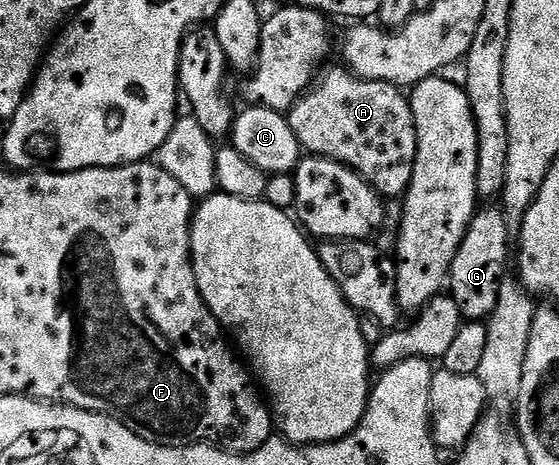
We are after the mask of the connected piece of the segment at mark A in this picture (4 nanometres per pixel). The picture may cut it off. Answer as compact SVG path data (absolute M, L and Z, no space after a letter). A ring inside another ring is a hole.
M339 65L327 73L326 79L319 78L305 93L294 100L288 112L292 133L300 141L307 156L319 155L332 161L340 161L364 177L370 186L383 197L402 197L410 188L412 169L416 165L416 121L412 117L412 105L403 88L388 81L361 79L359 75Z

